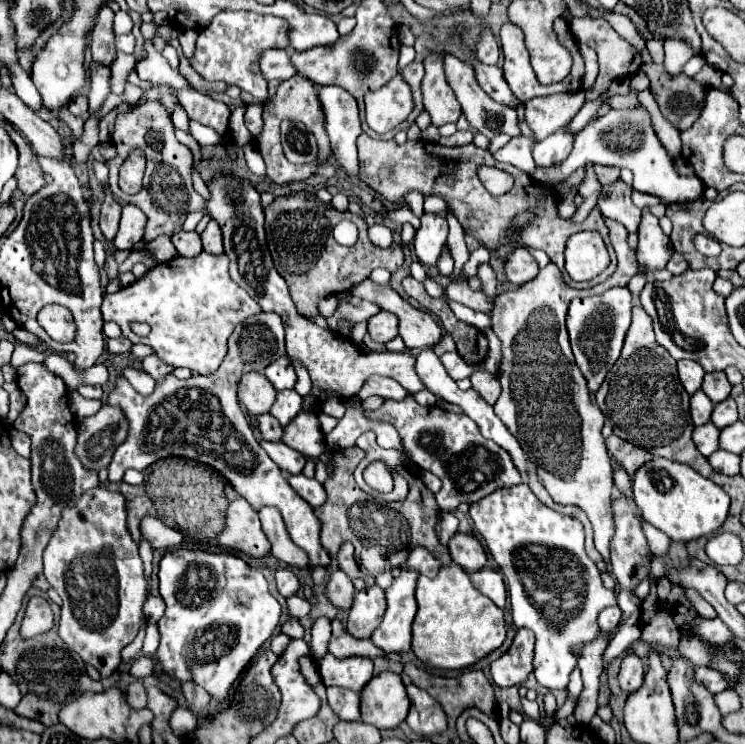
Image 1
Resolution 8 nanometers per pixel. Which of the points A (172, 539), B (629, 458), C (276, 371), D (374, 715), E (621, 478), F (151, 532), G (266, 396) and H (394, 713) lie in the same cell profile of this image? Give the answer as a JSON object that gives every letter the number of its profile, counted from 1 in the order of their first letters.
{"A":1,"B":2,"C":3,"D":4,"E":5,"F":1,"G":6,"H":4}

